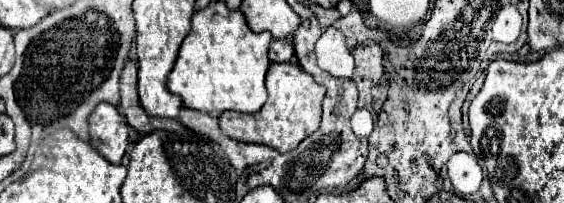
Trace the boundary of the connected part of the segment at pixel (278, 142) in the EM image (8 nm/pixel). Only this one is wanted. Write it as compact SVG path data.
M272 63L266 75L266 89L268 89L268 101L258 113L224 111L220 115L220 129L224 135L236 141L260 143L280 153L288 153L318 129L326 91L322 85L314 81L312 75L302 71L302 67L296 63Z

